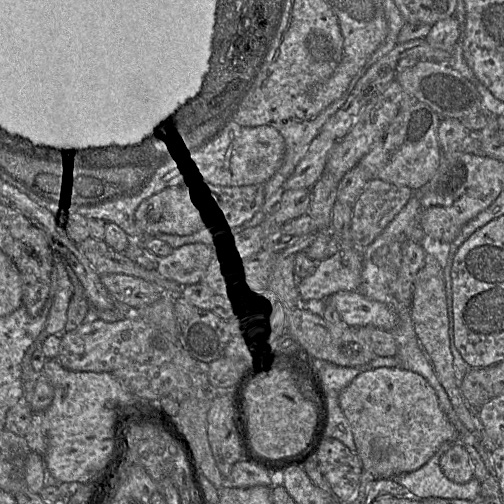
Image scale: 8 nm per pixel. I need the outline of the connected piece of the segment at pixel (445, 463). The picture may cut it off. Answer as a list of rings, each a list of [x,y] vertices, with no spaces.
[[[461,442],[452,444],[440,457],[439,465],[445,477],[454,483],[464,484],[473,478],[469,455]]]

